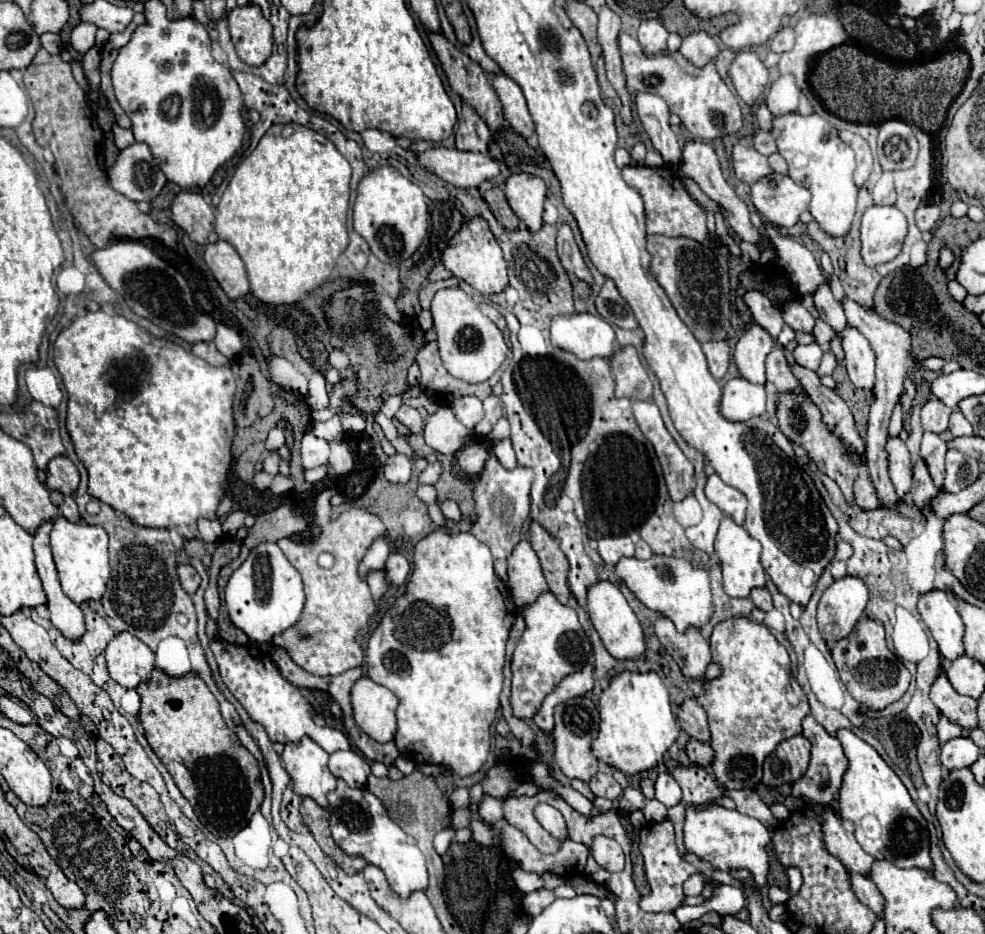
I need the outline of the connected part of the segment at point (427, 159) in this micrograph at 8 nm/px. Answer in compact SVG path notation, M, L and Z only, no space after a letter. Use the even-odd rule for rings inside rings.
M434 146L419 151L419 163L443 181L463 189L477 187L501 171L497 159L483 153L457 151L456 147Z

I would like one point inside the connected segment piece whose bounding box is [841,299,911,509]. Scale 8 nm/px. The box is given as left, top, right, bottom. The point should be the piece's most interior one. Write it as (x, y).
(892, 345)

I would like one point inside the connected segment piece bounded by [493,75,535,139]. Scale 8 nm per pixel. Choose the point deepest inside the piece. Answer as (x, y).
(514, 106)

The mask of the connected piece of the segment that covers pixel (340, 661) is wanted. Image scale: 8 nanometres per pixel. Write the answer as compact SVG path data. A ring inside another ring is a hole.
M337 485L325 487L315 498L315 515L321 525L321 537L313 543L295 543L290 538L282 538L277 545L283 549L285 557L299 571L305 587L305 609L301 619L293 629L273 637L273 645L285 647L293 661L313 675L339 675L347 669L359 667L363 663L363 649L355 641L359 629L363 629L375 613L375 603L369 585L355 573L359 561L377 537L387 539L387 529L383 521L369 513L367 509L343 511L335 521L330 519L331 497L337 493ZM321 553L331 553L335 563L331 569L321 569L317 557Z

